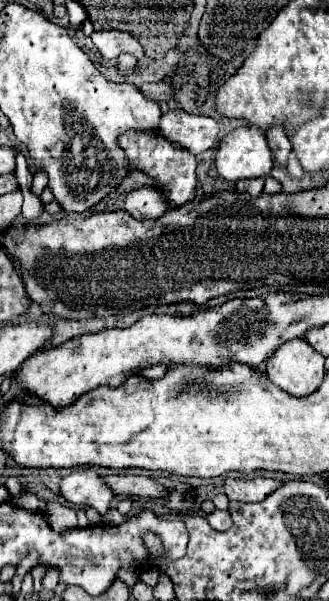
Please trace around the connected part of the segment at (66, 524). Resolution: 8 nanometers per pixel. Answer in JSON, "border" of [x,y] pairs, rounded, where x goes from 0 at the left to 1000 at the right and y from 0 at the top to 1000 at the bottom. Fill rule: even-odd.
{"border":[[[176,832],[146,835],[140,862],[146,862],[146,872],[170,885],[195,885],[195,882],[231,875],[231,852],[225,852],[225,845],[213,845],[213,842],[201,842],[201,839],[176,835]]]}

